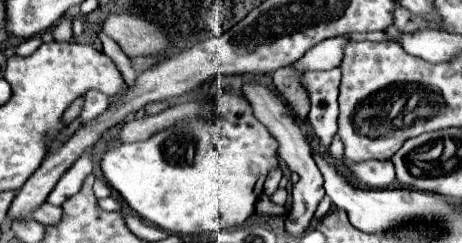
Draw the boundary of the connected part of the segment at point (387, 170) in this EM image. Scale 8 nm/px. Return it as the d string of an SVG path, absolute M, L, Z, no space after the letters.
M368 160L360 164L346 162L346 166L354 174L354 178L368 188L386 188L394 182L394 168L388 160Z

